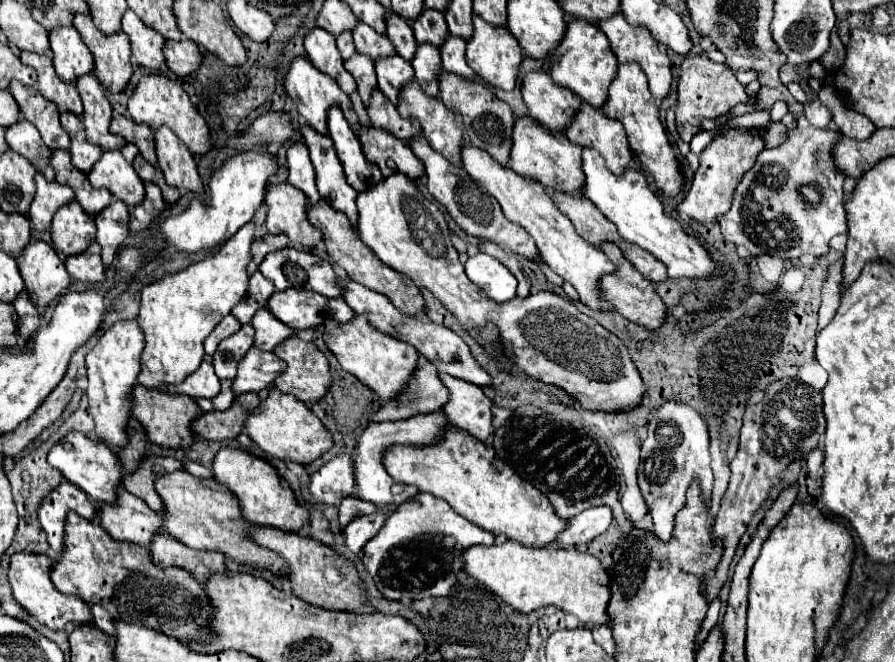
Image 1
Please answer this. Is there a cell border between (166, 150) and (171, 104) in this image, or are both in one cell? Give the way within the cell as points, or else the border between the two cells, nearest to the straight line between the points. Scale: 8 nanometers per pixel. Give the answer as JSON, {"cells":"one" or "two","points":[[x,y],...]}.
{"cells":"two","points":[[154,131],[158,130],[161,126],[169,126],[181,138],[184,145],[197,157]]}

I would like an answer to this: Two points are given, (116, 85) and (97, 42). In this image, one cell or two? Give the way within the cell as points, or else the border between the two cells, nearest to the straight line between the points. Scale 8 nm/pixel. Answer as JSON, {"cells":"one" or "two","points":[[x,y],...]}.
{"cells":"one","points":[[113,53]]}

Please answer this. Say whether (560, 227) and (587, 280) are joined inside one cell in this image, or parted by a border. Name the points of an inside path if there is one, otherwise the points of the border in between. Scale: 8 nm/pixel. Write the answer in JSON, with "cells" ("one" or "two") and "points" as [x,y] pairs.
{"cells":"one","points":[[570,240]]}

